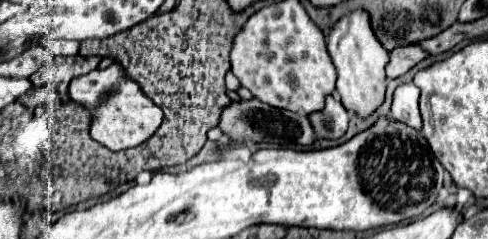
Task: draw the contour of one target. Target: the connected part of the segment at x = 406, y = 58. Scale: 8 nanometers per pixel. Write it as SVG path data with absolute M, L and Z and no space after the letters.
M410 45L408 49L394 49L394 53L390 53L390 63L386 65L386 73L390 79L402 77L406 71L410 71L426 57L430 57L430 53L424 51L420 45L414 45L414 47Z

